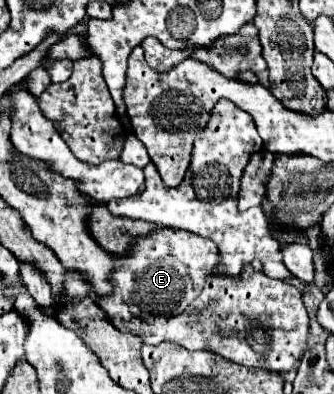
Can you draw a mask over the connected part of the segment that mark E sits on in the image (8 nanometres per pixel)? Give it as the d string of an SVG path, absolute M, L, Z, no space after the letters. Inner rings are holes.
M160 227L148 237L136 237L134 247L120 257L122 261L116 265L112 277L114 293L96 299L96 303L120 331L132 329L146 345L176 341L190 351L206 349L234 363L276 373L280 371L280 347L292 347L292 361L296 361L308 347L310 319L300 291L280 279L270 279L264 273L254 271L250 265L244 267L238 281L212 277L210 269L218 265L218 249L210 239L190 231ZM246 323L264 323L268 327L272 335L272 349L268 355L254 353L248 343L236 335L246 329ZM216 329L222 329L230 337L220 339L214 335Z

